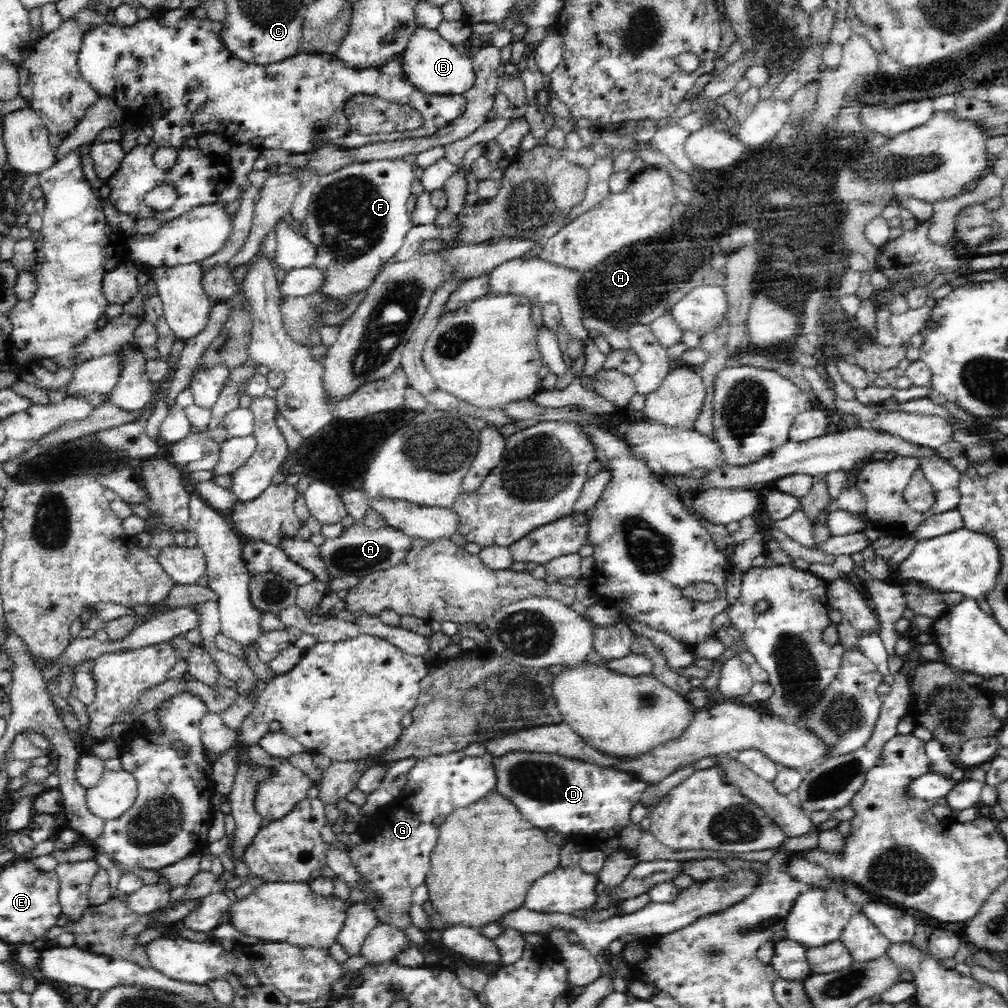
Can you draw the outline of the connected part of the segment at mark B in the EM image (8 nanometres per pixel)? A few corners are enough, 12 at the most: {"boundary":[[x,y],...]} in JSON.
{"boundary":[[416,24],[400,56],[422,92],[462,96],[476,82],[472,57]]}

